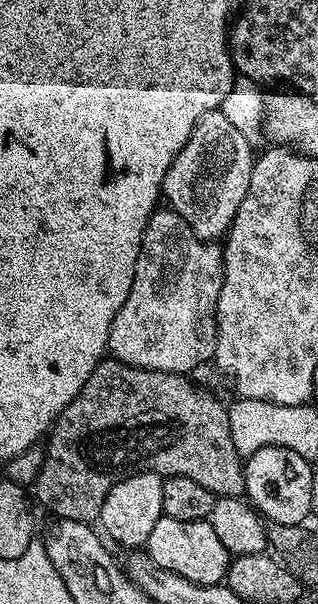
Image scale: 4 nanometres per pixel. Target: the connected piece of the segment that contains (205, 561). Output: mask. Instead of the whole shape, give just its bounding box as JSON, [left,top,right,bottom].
[144,514,232,584]

